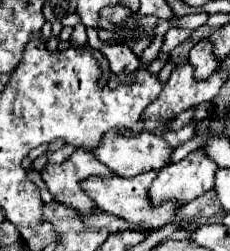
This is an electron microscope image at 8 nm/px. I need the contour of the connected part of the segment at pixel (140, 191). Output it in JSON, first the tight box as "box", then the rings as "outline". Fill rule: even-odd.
{"box":[83,172,181,230],"outline":[[[147,172],[147,174],[139,174],[135,178],[119,178],[119,176],[113,176],[113,178],[101,178],[101,176],[95,176],[87,182],[83,182],[83,188],[87,190],[87,194],[97,202],[97,206],[107,212],[107,214],[113,214],[117,218],[123,218],[127,220],[129,224],[137,224],[137,226],[143,226],[147,230],[159,230],[167,224],[171,224],[177,216],[177,212],[181,210],[181,202],[163,202],[161,206],[153,206],[151,204],[151,198],[149,198],[149,186],[151,182],[155,180],[157,172]]]}

